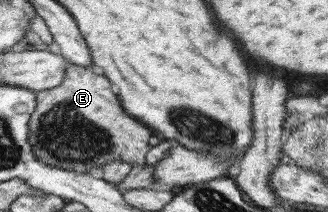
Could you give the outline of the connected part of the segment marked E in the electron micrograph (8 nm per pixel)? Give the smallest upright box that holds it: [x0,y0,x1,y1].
[26,64,152,173]

